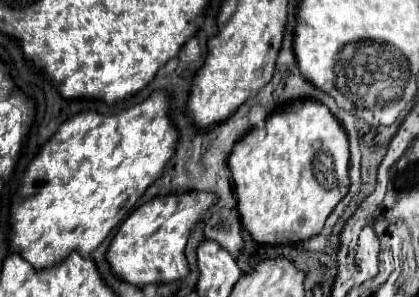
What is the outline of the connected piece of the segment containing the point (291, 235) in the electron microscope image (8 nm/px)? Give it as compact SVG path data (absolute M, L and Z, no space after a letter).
M313 99L295 101L269 115L265 127L251 129L229 155L229 171L237 195L237 211L243 227L261 245L303 243L317 237L329 213L349 191L349 141L333 113Z

